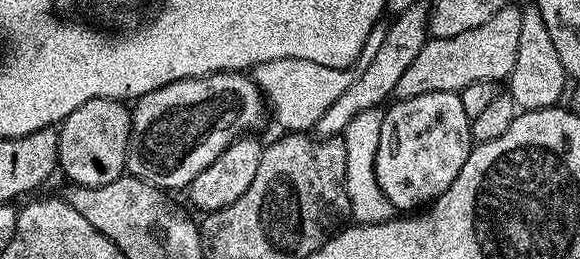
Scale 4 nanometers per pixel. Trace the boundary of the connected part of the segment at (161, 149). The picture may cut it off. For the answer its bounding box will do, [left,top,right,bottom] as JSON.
[126,72,266,192]

